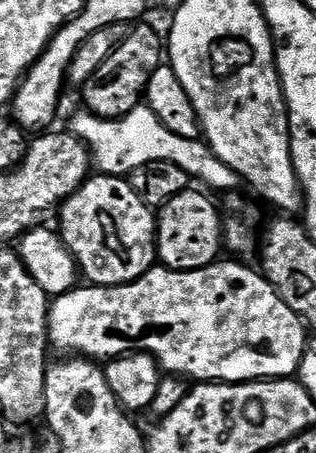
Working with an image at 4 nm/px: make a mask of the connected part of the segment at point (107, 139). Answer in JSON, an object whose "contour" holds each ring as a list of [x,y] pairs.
{"contour":[[[143,103],[125,116],[117,118],[98,117],[81,109],[74,115],[69,129],[91,150],[92,162],[96,170],[104,176],[125,177],[145,163],[165,161],[175,163],[194,180],[201,179],[205,184],[221,190],[221,193],[240,190],[245,183],[227,164],[217,159],[204,140],[184,139],[169,131]]]}

